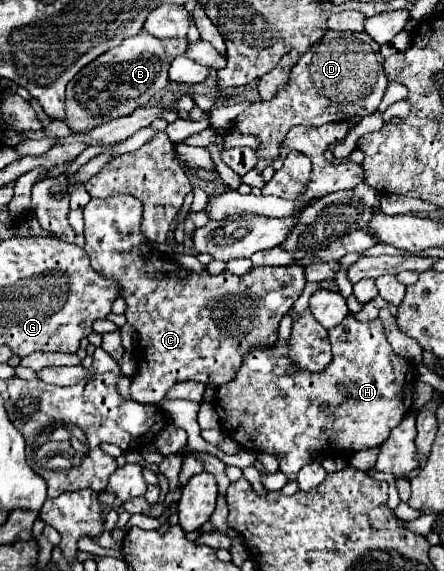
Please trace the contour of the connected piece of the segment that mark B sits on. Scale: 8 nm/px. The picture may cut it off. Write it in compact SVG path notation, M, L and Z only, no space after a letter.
M146 31L126 37L120 47L102 53L94 63L82 67L82 107L80 95L66 103L66 123L74 133L88 133L106 119L130 115L138 107L146 107L154 95L168 85L168 69L176 55L186 47L186 39L156 39Z

